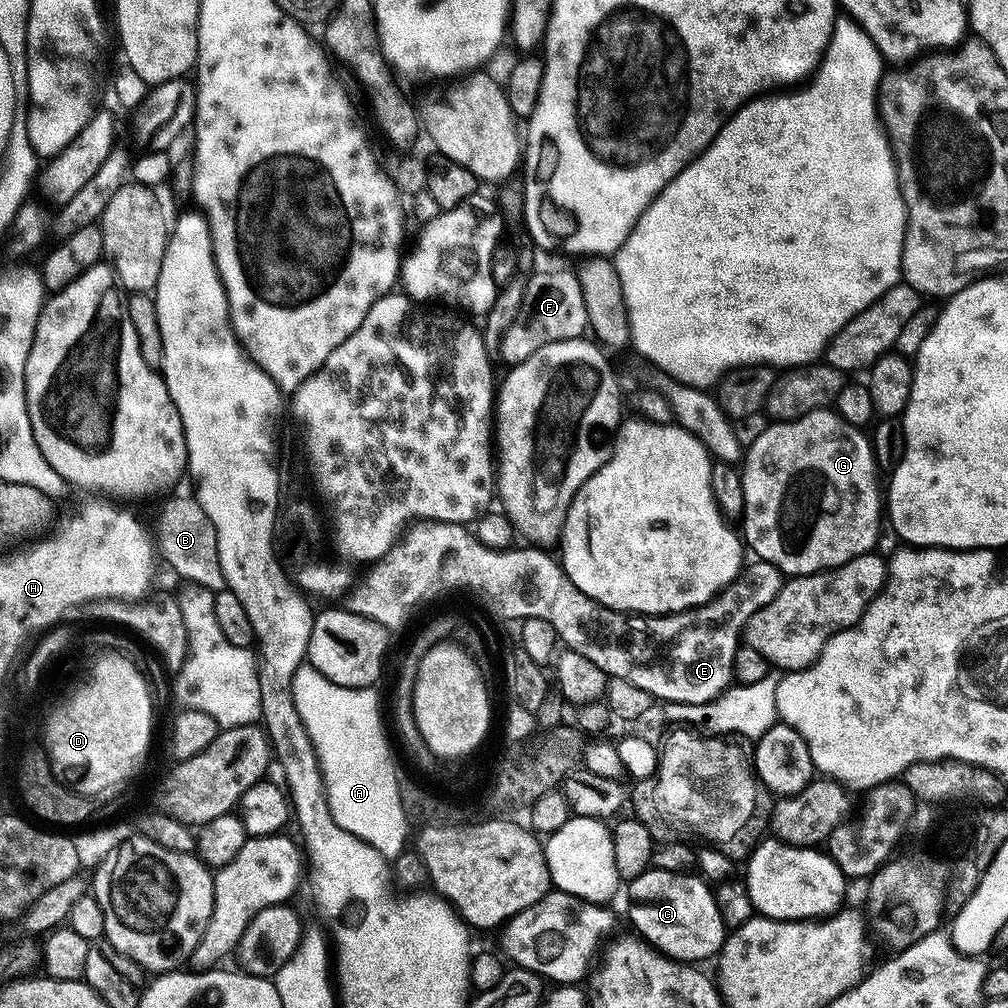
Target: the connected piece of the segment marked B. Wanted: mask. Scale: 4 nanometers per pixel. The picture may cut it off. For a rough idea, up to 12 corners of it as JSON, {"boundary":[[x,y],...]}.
{"boundary":[[195,497],[165,504],[161,559],[214,593],[227,587],[217,531]]}

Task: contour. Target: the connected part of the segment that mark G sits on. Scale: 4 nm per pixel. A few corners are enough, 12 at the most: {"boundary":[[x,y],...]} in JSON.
{"boundary":[[831,407],[742,461],[744,532],[781,574],[841,568],[882,531],[872,441]]}

